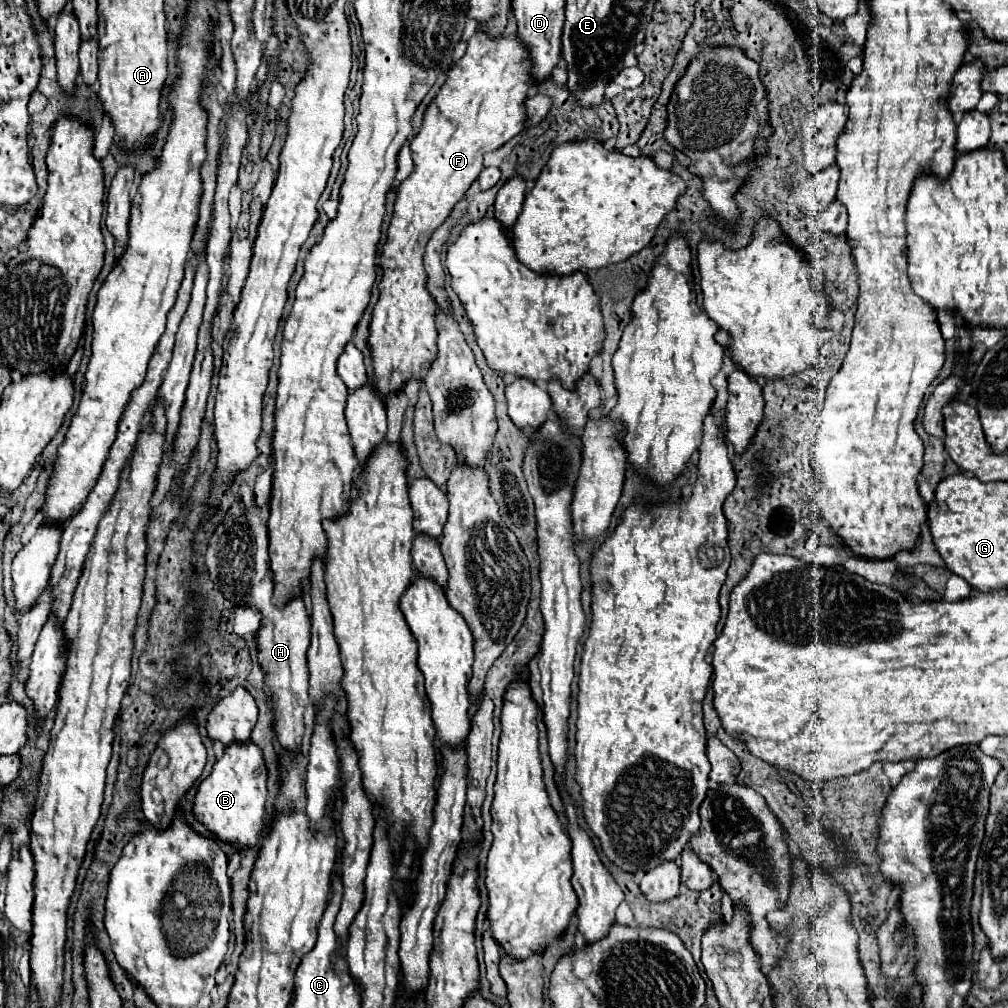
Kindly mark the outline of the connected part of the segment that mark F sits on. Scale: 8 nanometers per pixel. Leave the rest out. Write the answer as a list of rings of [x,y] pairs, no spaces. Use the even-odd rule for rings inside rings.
[[[476,32],[468,40],[466,54],[456,62],[456,66],[448,72],[446,82],[438,90],[436,98],[428,106],[422,122],[422,130],[412,140],[412,174],[400,184],[394,202],[394,214],[390,226],[386,230],[386,244],[378,258],[378,266],[382,268],[382,280],[378,284],[380,298],[372,312],[368,348],[372,356],[372,386],[386,400],[388,394],[402,392],[404,384],[410,378],[422,380],[436,360],[436,328],[434,328],[434,298],[426,290],[426,272],[422,264],[426,242],[432,232],[446,220],[452,208],[464,198],[470,184],[482,172],[482,156],[504,146],[508,140],[518,136],[526,122],[524,98],[530,88],[530,72],[526,72],[526,48],[518,44],[518,36],[502,36],[502,40],[486,40],[482,32]]]

